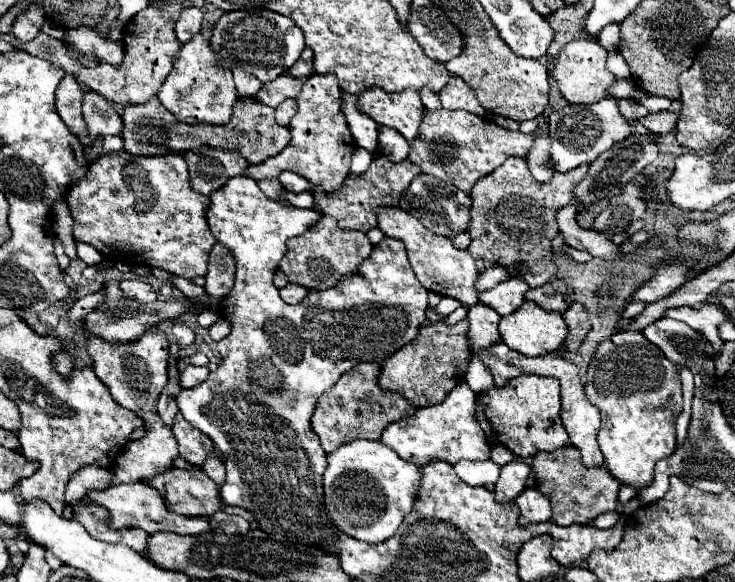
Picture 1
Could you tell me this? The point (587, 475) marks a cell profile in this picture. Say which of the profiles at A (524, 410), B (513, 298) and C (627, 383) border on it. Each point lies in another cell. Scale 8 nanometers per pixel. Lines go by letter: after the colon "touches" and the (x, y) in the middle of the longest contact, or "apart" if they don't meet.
A: touches (548, 451)
B: apart
C: touches (612, 475)

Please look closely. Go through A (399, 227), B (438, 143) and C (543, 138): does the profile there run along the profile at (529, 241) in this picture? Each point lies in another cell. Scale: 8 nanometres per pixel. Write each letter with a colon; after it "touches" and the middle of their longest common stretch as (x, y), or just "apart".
A: touches (470, 254)
B: touches (494, 169)
C: touches (533, 176)

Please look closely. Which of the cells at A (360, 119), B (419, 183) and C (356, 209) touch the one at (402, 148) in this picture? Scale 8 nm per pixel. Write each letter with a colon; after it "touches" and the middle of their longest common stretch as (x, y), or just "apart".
A: touches (379, 135)
B: apart
C: touches (393, 160)

